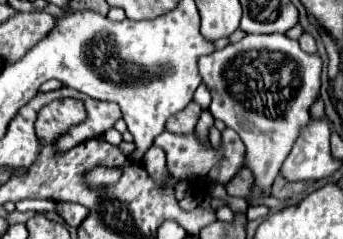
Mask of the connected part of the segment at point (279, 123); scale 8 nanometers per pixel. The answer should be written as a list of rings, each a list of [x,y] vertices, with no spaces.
[[[247,34],[223,50],[203,56],[199,72],[217,100],[209,106],[213,118],[233,128],[247,148],[247,166],[255,174],[251,198],[265,196],[297,138],[297,128],[309,120],[309,108],[319,98],[321,58],[303,52],[299,42],[285,34]]]

